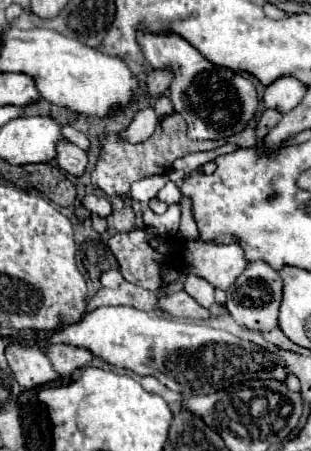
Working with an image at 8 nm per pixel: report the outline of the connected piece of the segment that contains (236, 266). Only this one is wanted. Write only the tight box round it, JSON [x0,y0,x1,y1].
[181,241,249,289]

